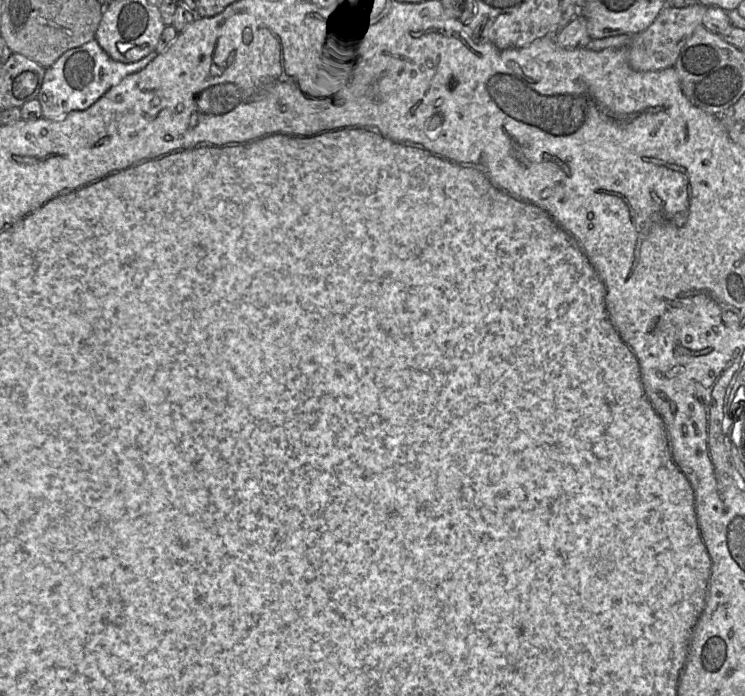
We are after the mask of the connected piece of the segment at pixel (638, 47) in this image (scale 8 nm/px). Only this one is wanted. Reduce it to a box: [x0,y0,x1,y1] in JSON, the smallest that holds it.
[627,2,707,72]

